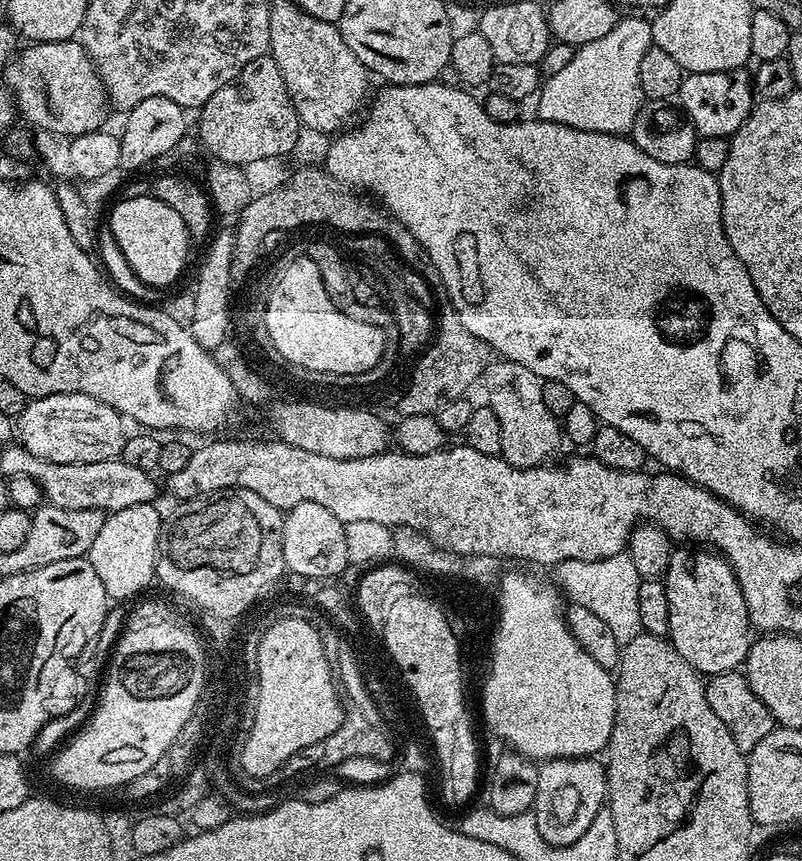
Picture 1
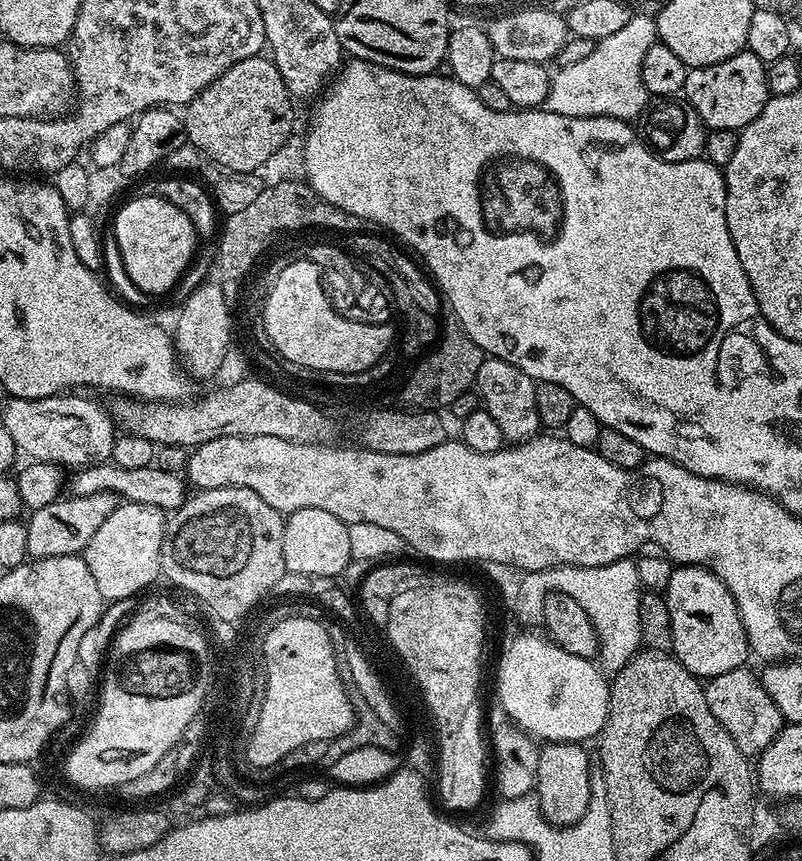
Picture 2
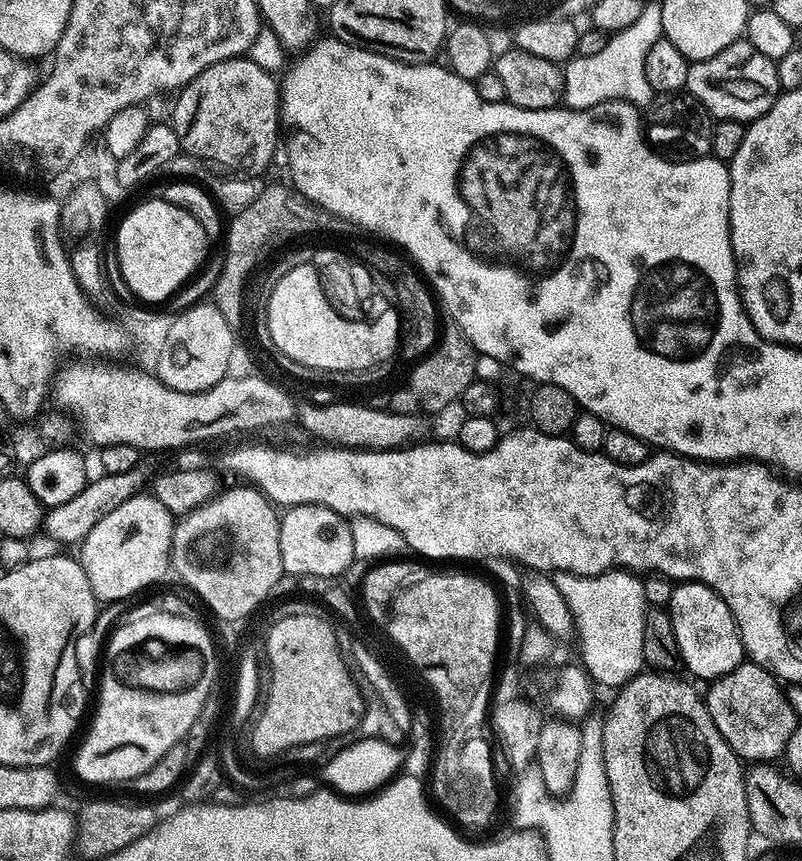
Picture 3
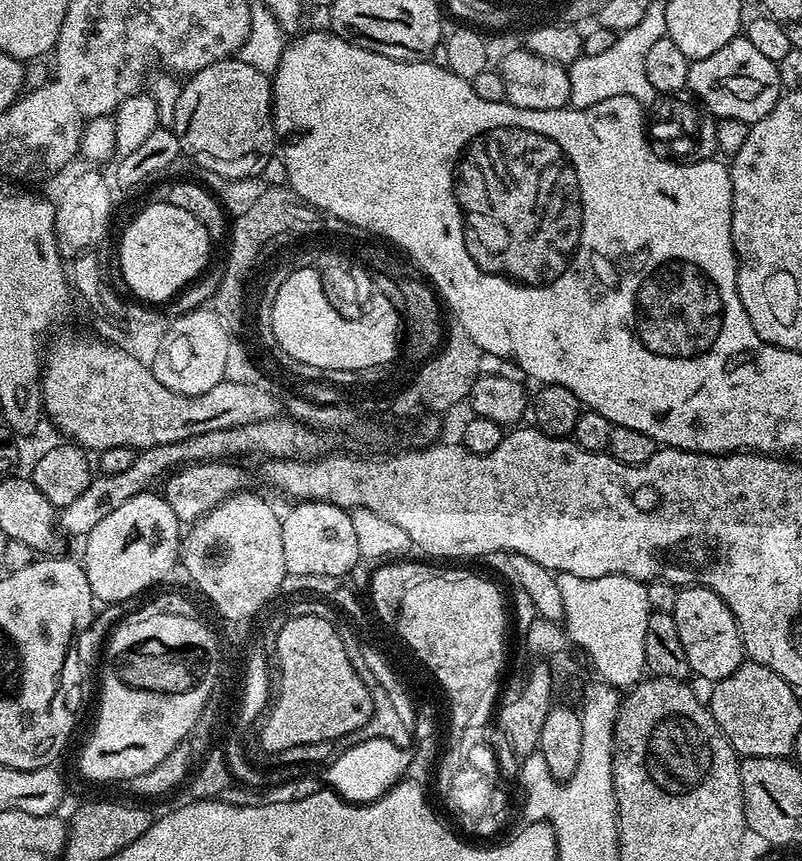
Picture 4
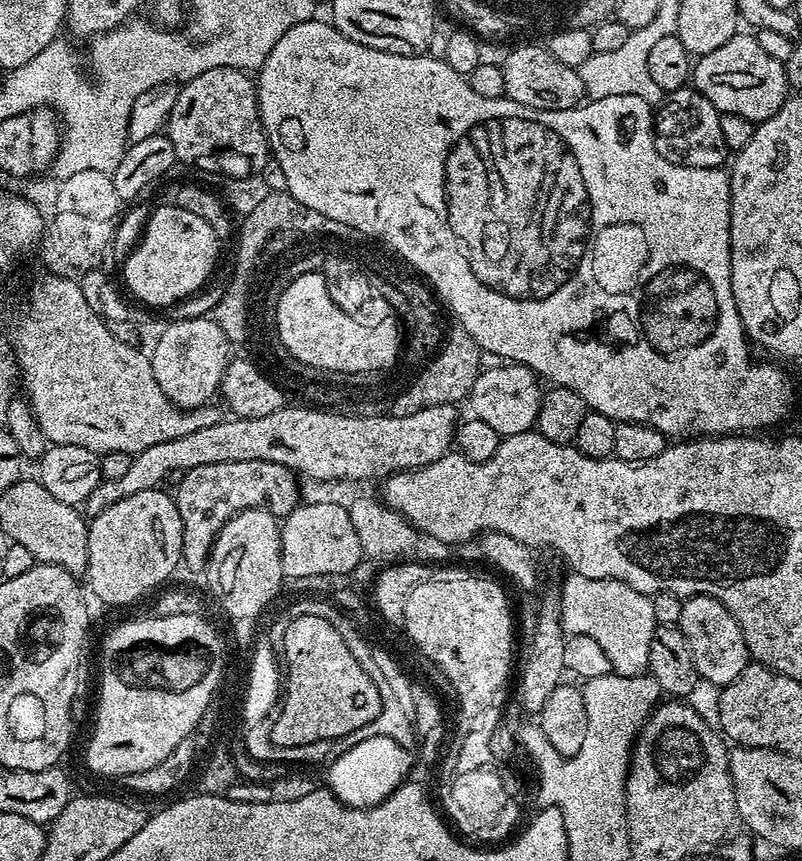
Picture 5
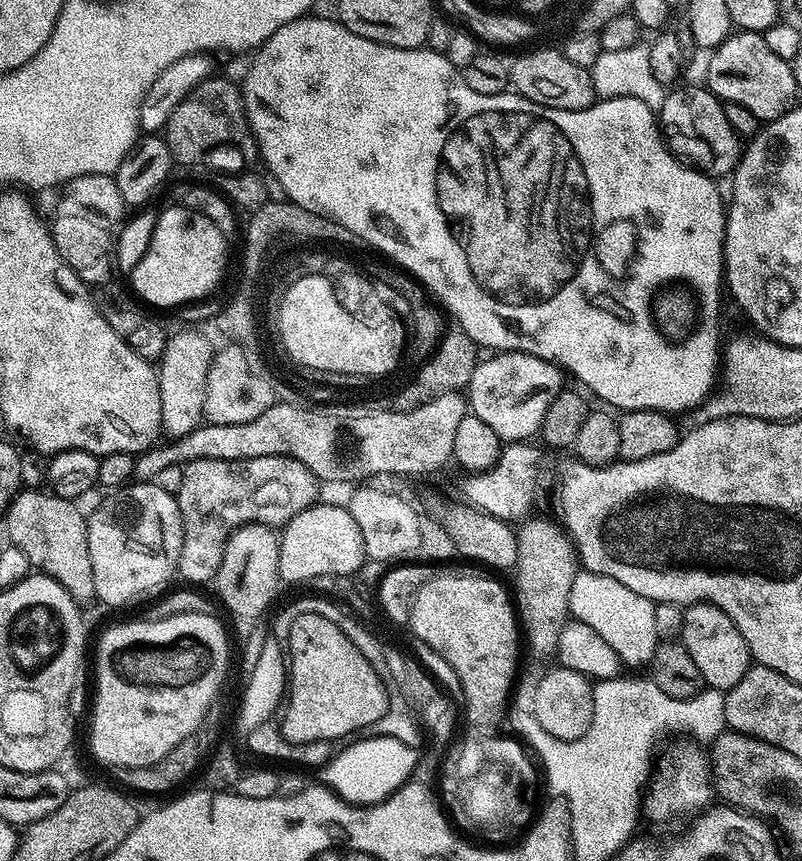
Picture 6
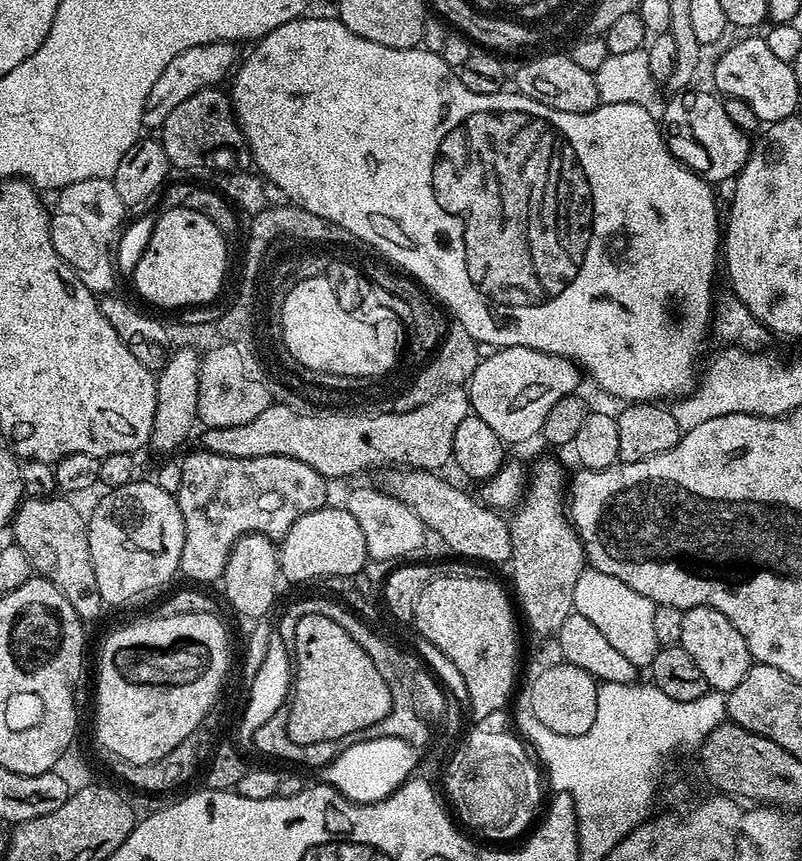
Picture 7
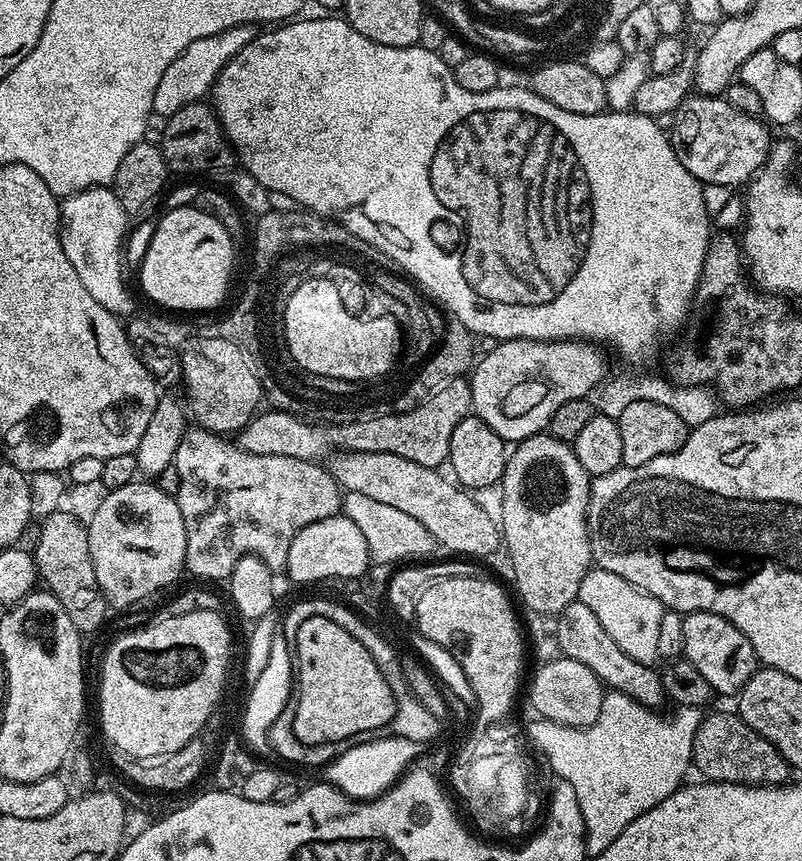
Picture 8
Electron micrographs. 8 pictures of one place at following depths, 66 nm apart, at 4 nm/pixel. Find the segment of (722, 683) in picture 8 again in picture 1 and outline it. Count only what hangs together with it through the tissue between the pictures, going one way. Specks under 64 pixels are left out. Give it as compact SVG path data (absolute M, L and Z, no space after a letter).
M692 550L696 552L673 551L668 571L662 579L666 594L670 598L670 622L667 639L694 666L696 671L708 676L717 676L723 672L737 671L748 656L754 643L754 632L748 623L746 598L738 586L738 578L723 556L712 550Z

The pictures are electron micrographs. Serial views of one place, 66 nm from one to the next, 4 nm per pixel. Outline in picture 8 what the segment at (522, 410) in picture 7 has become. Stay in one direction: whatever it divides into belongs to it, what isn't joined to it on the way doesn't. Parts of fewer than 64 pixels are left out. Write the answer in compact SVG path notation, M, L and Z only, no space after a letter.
M514 339L492 348L477 361L470 376L473 413L512 444L541 435L558 406L588 398L610 376L605 349L595 342Z

